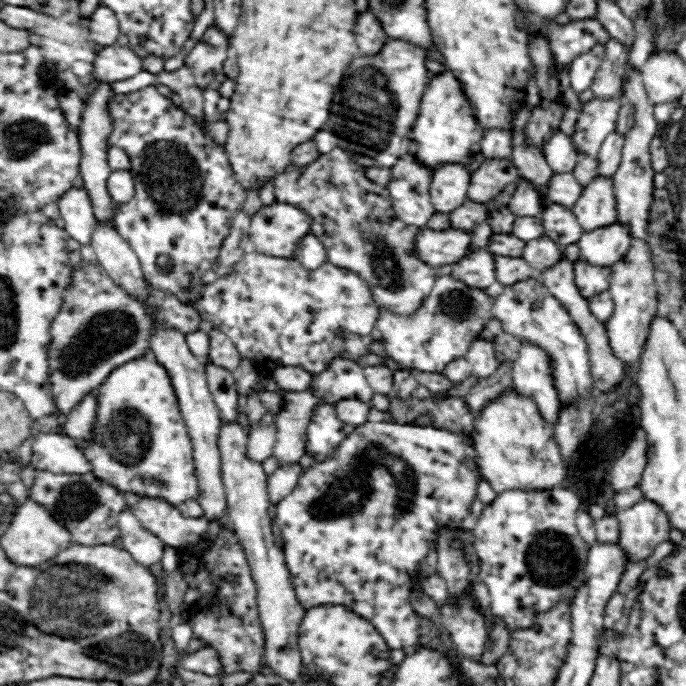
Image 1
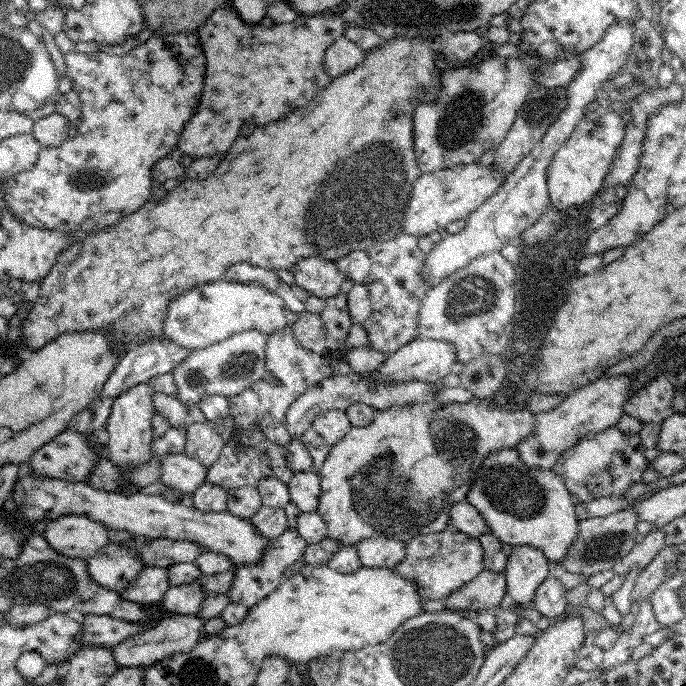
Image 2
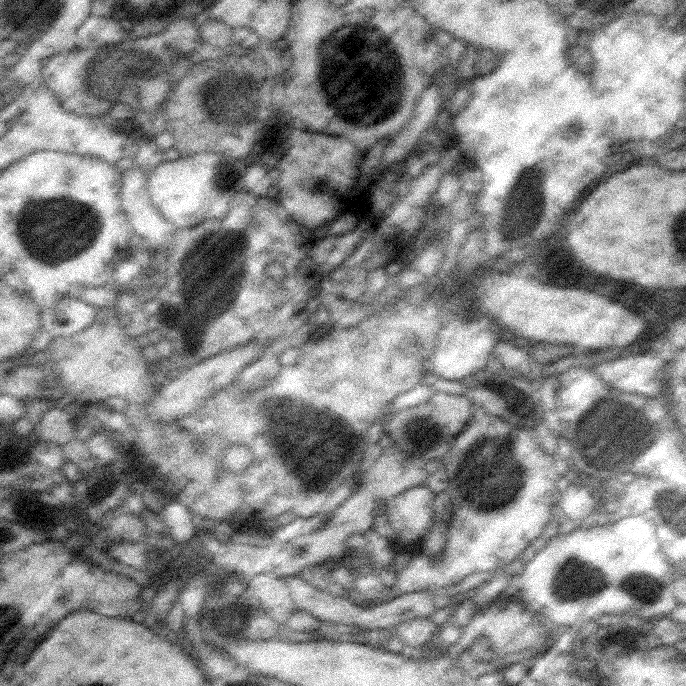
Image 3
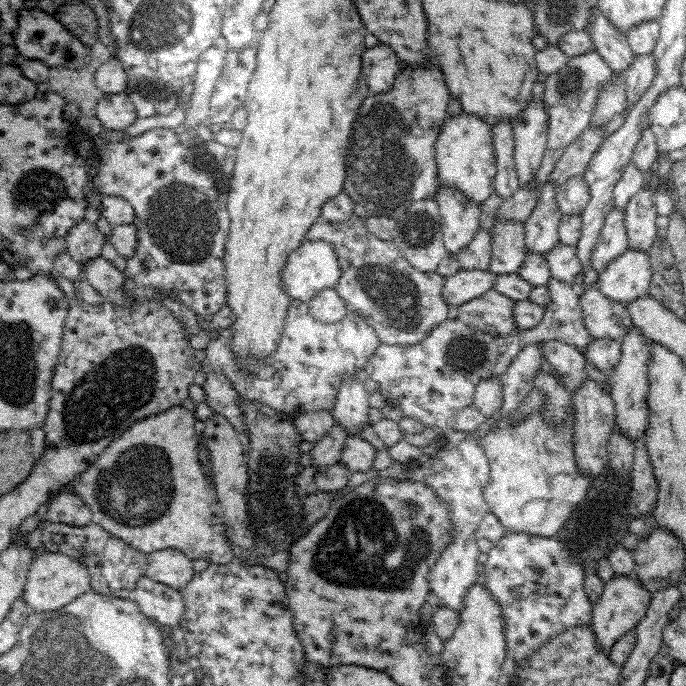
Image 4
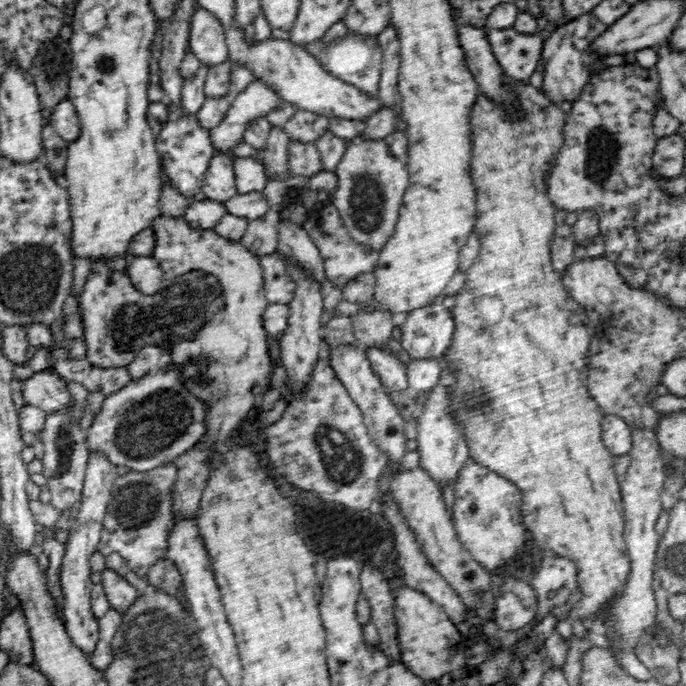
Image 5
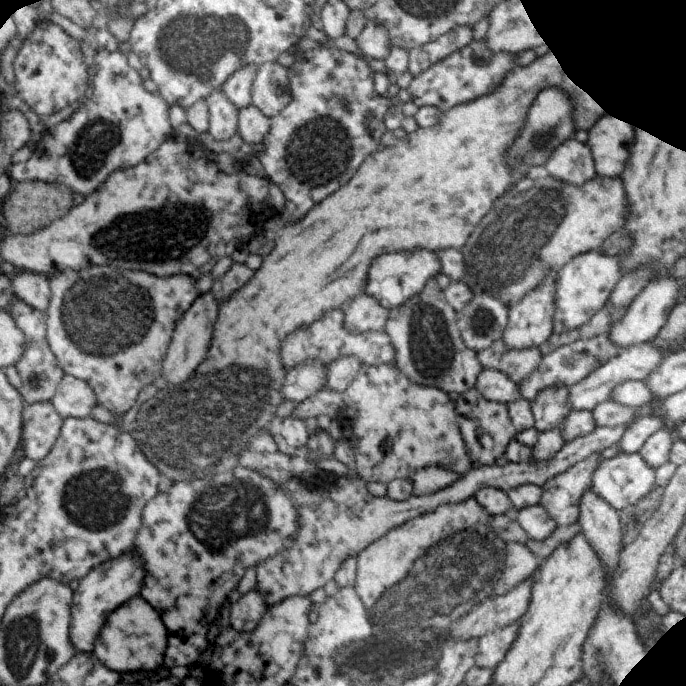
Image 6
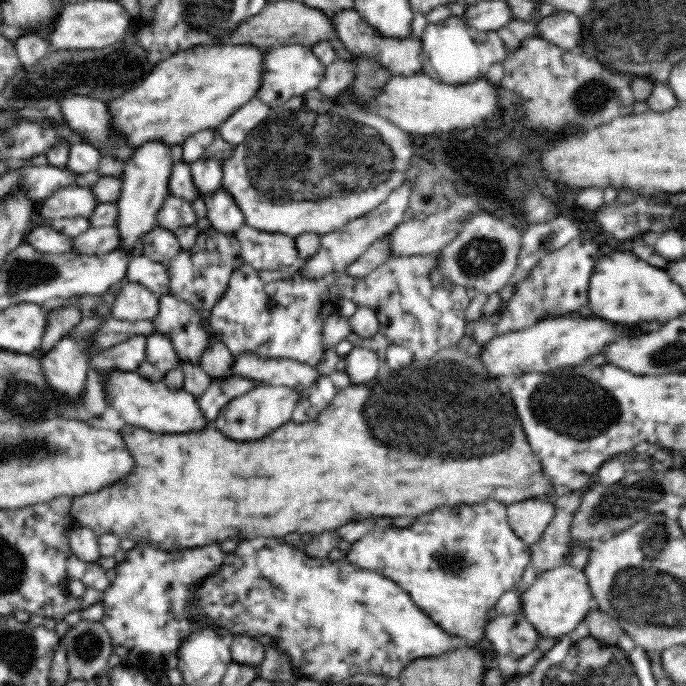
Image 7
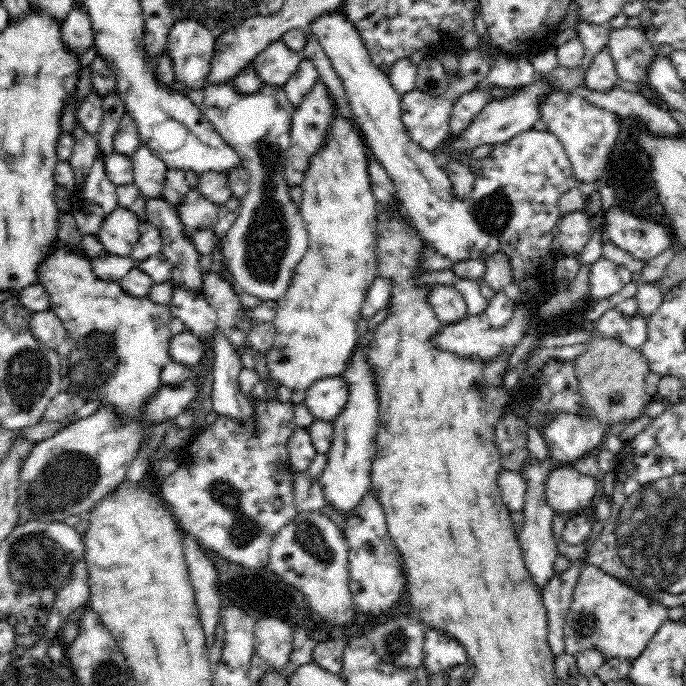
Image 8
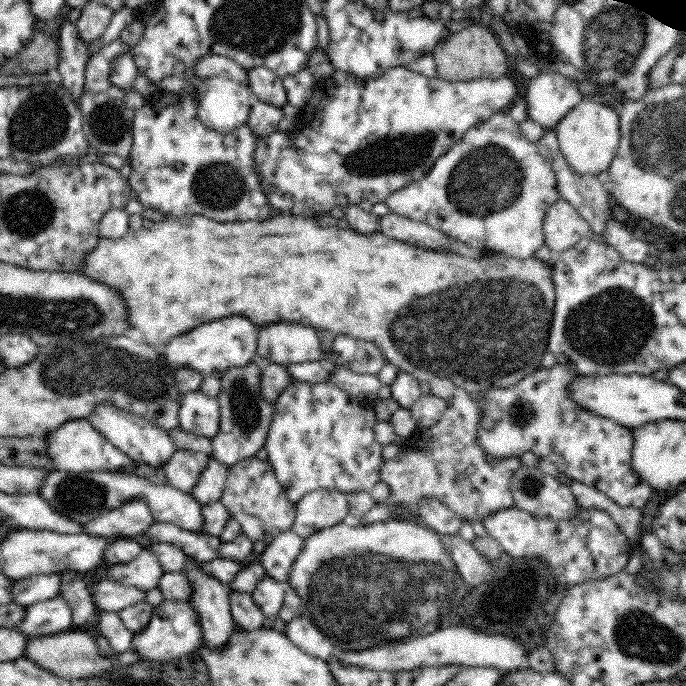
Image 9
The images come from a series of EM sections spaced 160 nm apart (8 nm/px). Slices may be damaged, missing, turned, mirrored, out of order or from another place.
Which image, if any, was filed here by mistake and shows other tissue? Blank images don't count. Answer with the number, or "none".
3

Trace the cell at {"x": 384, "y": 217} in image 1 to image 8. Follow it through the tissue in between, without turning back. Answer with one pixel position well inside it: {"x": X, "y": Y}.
{"x": 196, "y": 212}

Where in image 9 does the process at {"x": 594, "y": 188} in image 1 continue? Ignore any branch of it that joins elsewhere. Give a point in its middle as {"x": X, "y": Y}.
{"x": 110, "y": 596}

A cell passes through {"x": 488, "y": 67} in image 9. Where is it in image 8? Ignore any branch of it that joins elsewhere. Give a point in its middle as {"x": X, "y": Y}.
{"x": 612, "y": 377}

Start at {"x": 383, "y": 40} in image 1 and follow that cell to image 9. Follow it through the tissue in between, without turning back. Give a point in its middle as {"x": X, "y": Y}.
{"x": 17, "y": 349}

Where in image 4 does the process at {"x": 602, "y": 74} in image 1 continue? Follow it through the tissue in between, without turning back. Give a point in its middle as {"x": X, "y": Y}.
{"x": 636, "y": 79}

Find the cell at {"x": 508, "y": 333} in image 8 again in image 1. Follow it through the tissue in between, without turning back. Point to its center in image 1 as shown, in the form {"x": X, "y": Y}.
{"x": 139, "y": 445}

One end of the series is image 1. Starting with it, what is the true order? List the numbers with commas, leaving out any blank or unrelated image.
1, 4, 6, 9, 7, 2, 5, 8

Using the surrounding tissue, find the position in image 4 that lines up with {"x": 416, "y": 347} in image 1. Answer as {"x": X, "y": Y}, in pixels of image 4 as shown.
{"x": 430, "y": 400}

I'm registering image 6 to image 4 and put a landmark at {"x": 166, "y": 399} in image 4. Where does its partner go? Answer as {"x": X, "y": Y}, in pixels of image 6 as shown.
{"x": 184, "y": 276}

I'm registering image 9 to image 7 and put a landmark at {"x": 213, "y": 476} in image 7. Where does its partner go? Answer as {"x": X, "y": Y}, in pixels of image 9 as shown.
{"x": 244, "y": 281}

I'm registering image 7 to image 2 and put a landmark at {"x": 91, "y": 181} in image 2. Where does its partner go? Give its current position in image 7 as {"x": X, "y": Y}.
{"x": 247, "y": 595}

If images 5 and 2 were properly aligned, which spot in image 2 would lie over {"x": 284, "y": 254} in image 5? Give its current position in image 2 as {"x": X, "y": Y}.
{"x": 298, "y": 434}

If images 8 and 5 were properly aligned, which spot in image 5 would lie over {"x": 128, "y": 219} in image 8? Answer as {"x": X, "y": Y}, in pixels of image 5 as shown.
{"x": 228, "y": 155}

